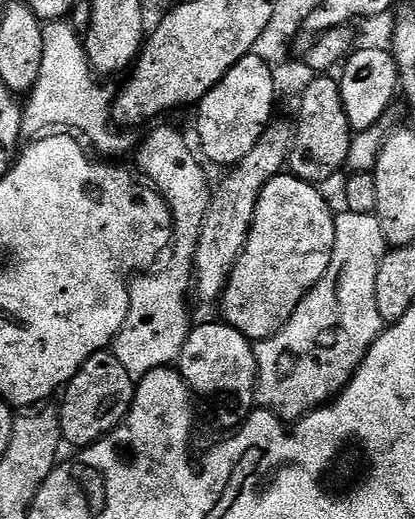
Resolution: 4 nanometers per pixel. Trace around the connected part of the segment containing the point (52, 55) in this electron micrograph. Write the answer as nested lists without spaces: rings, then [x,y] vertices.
[[[50,21],[43,26],[44,57],[40,61],[40,73],[34,86],[29,88],[30,100],[24,103],[24,115],[27,120],[38,119],[46,129],[69,129],[71,132],[86,131],[94,142],[93,150],[102,157],[122,157],[137,145],[137,134],[126,133],[121,139],[117,130],[112,128],[112,108],[115,92],[105,87],[103,80],[96,77],[86,56],[86,48],[79,32],[66,21]]]

